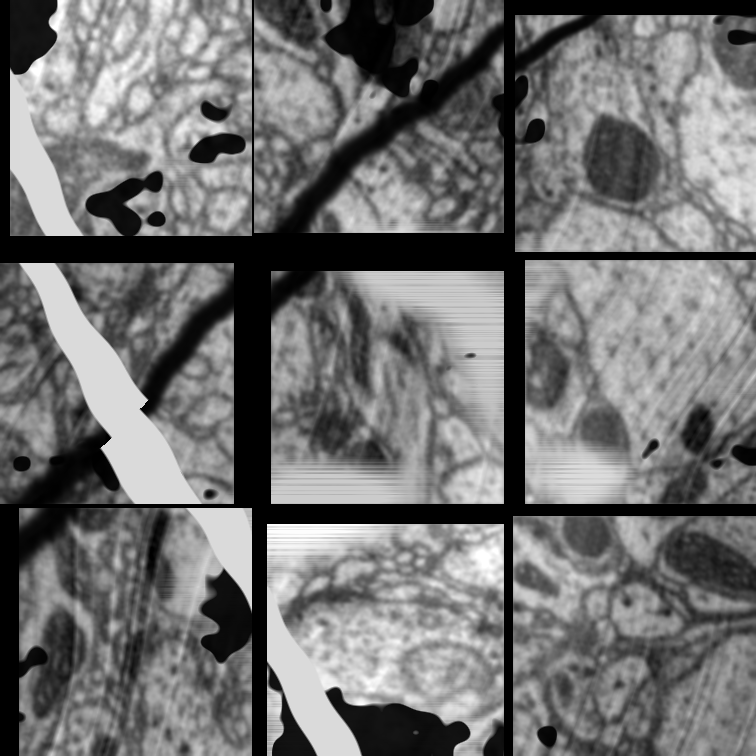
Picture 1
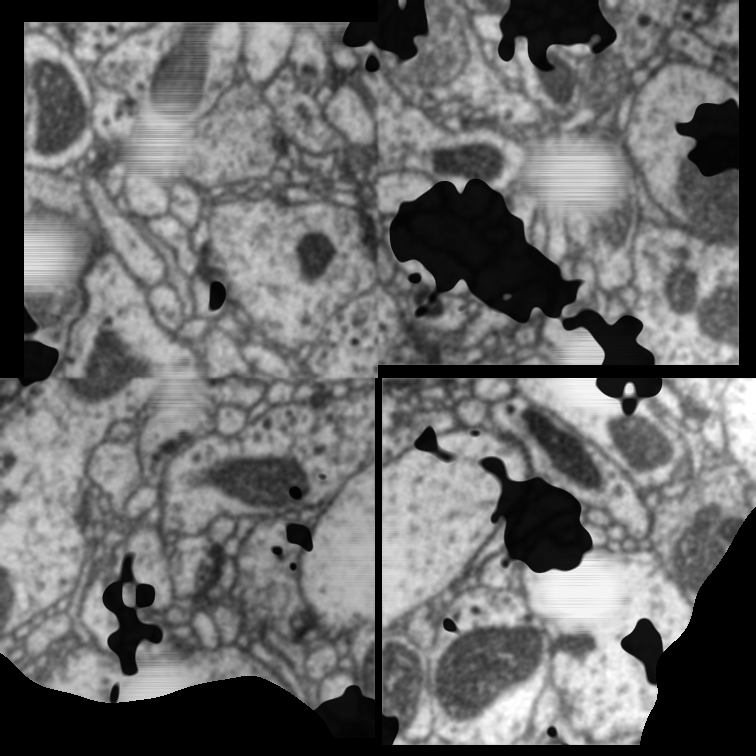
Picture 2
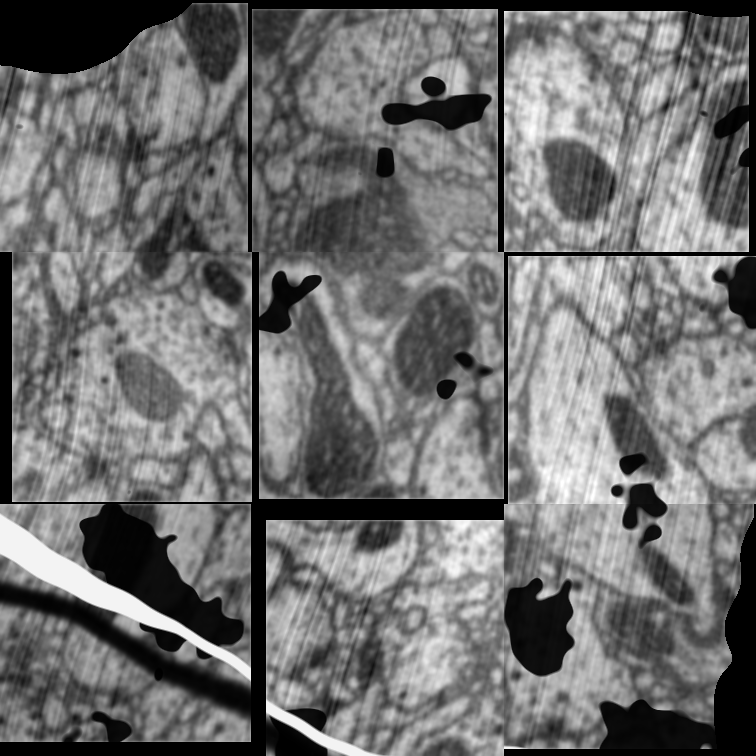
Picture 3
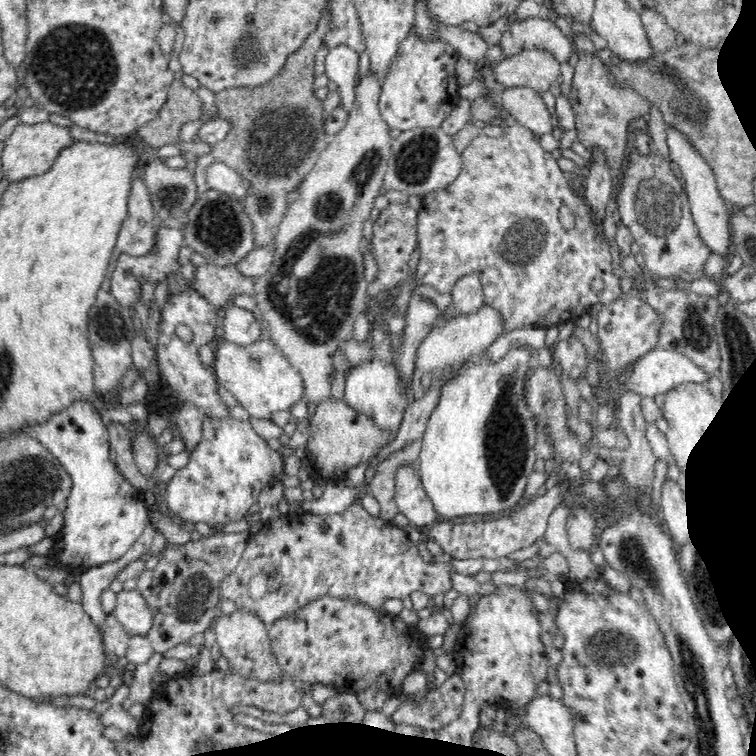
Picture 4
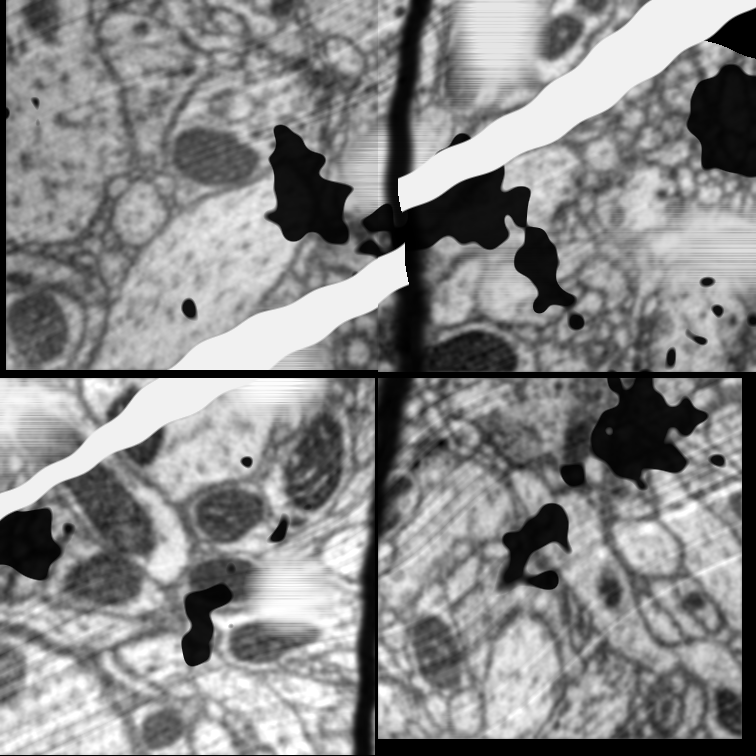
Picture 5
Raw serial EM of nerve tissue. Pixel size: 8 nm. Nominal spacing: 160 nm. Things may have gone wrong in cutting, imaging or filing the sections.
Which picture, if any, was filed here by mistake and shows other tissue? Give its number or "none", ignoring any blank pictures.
none

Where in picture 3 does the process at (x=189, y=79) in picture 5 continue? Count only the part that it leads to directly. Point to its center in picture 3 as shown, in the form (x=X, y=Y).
(x=667, y=126)

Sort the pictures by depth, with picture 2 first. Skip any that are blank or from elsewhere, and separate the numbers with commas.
2, 5, 1, 4, 3

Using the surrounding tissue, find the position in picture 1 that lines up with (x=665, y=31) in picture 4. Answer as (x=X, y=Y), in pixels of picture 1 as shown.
(x=47, y=117)

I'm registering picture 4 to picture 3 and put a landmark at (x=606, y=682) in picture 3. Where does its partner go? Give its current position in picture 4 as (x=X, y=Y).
(x=43, y=546)

